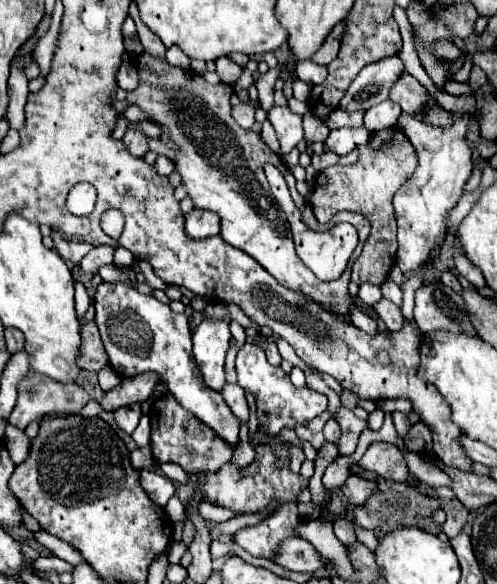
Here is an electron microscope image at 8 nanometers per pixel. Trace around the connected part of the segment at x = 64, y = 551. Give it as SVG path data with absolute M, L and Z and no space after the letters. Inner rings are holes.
M36 531L34 537L36 537L36 541L38 541L40 545L48 547L56 557L60 557L60 559L72 563L72 565L80 565L80 563L84 563L84 557L80 555L80 551L76 551L70 543L60 541L58 537L54 537L54 535L46 533L46 531Z

